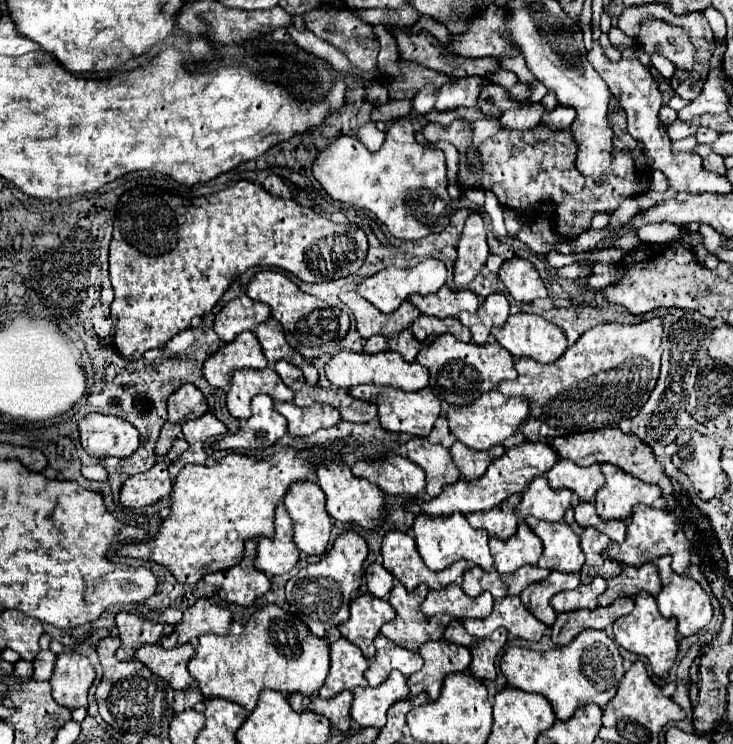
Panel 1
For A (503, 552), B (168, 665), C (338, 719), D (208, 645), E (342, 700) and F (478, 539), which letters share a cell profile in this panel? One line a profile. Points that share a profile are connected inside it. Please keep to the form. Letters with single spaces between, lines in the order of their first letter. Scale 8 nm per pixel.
A
B
C E
D
F

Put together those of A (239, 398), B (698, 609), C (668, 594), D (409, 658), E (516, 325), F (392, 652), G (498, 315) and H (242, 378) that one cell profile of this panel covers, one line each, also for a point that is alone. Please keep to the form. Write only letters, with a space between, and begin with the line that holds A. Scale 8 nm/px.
A H
B C
D F
E
G

